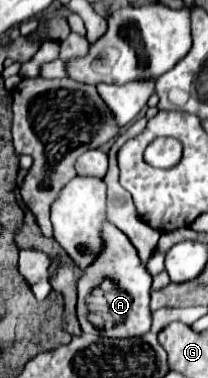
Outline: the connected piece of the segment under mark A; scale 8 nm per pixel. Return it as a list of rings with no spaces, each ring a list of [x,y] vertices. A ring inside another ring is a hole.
[[[114,224],[102,226],[102,250],[98,258],[82,272],[76,282],[78,302],[76,314],[82,332],[106,334],[110,338],[132,338],[150,330],[150,284],[152,276],[138,258],[136,248],[128,236]]]

